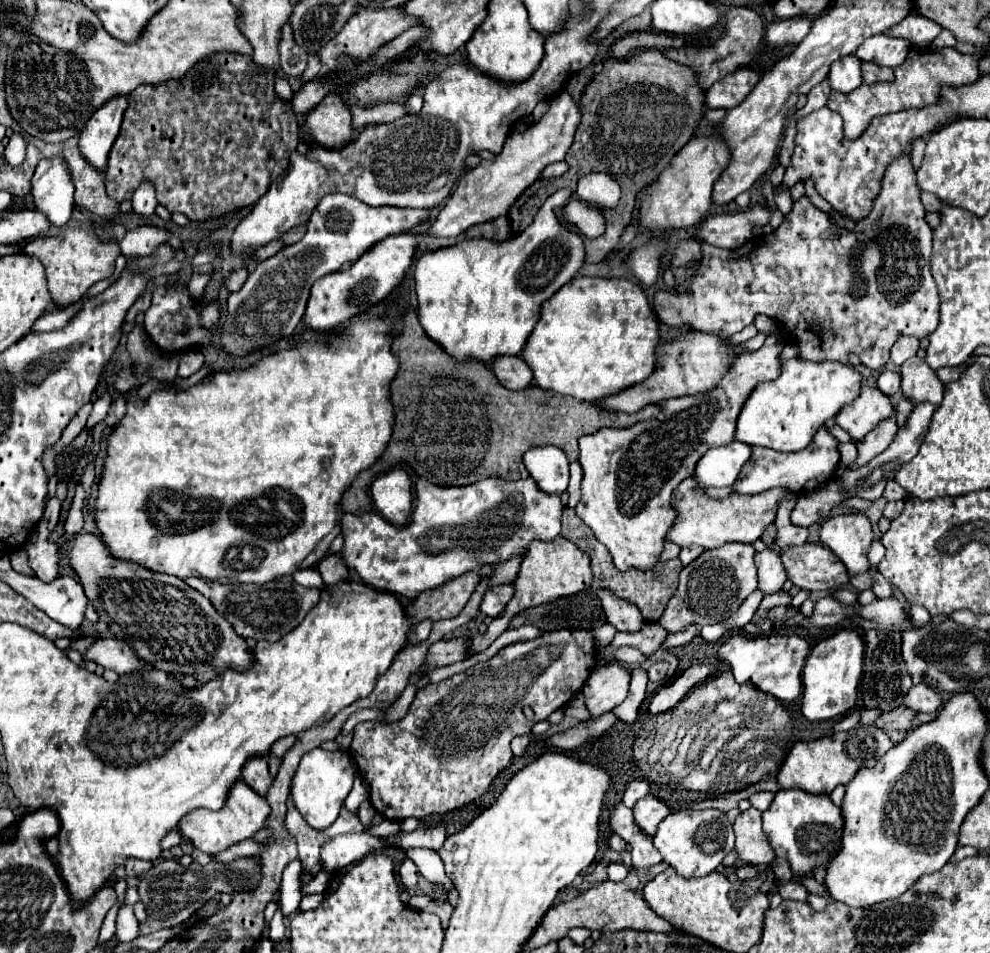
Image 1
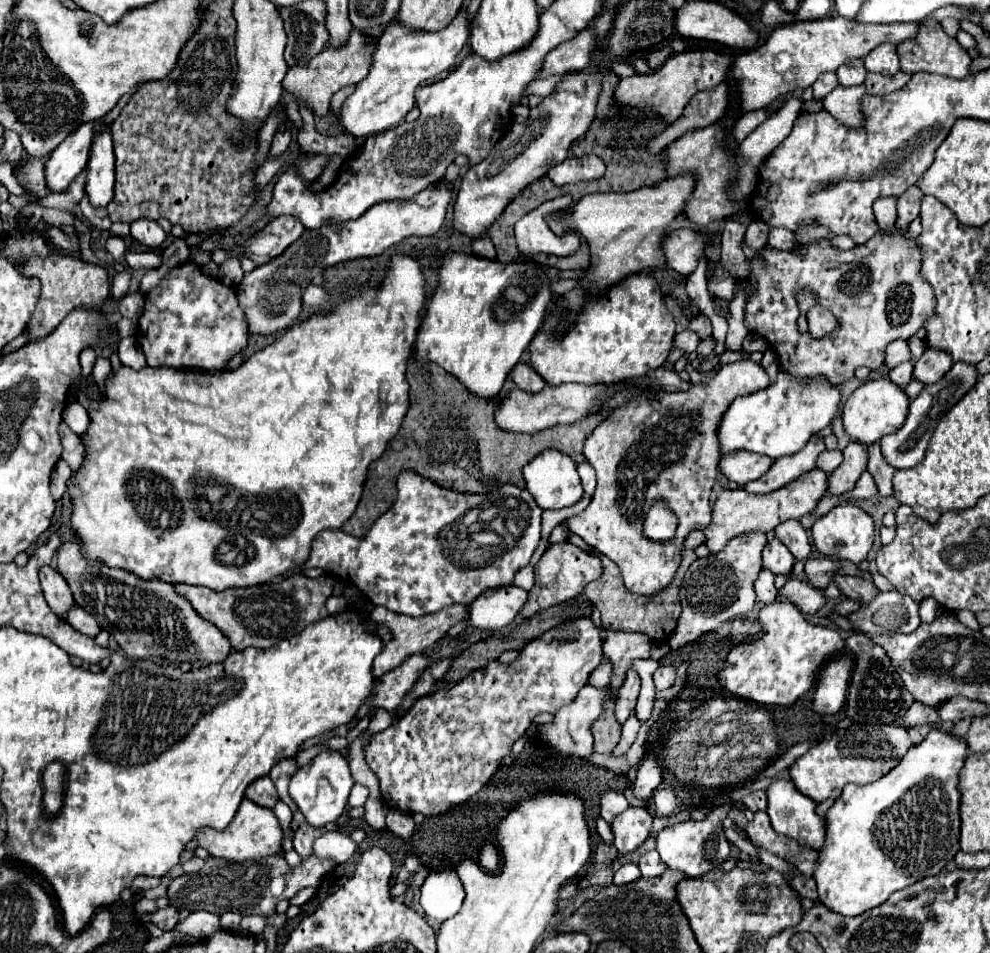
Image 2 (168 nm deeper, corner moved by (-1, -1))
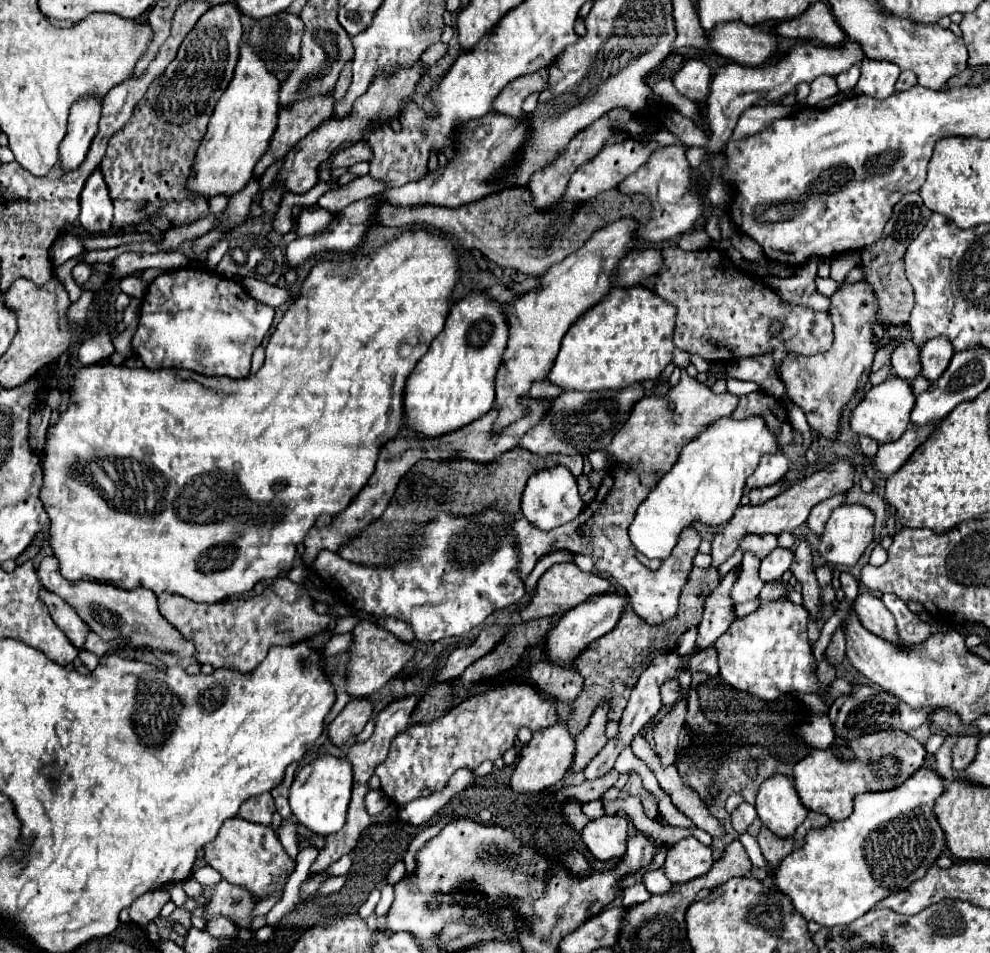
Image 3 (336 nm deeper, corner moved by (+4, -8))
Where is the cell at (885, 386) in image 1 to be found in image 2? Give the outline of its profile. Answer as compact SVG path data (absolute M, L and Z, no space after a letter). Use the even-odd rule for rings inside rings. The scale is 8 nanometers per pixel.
M908 360L908 362L902 362L900 366L896 366L894 370L890 370L890 372L888 372L888 378L890 378L894 384L898 384L900 388L906 388L908 382L912 380L912 370L914 370L914 362Z

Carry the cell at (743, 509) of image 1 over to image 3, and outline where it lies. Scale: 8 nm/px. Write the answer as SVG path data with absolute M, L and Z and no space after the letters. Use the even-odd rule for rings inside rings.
M835 461L831 467L819 471L819 473L813 473L805 479L801 479L799 483L791 485L789 489L785 489L781 495L769 499L767 503L761 503L761 505L739 505L735 515L731 517L731 521L719 531L715 533L713 537L713 551L711 551L711 559L713 559L713 565L719 567L729 555L735 553L735 549L739 547L739 541L743 535L747 533L757 533L757 535L763 535L763 533L773 533L773 535L779 535L783 531L795 531L801 523L807 521L809 517L809 511L811 507L815 507L817 503L837 495L837 493L847 493L853 485L853 467L849 461Z

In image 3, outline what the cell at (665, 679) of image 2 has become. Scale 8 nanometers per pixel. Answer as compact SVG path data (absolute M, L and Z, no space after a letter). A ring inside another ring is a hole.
M665 681L665 685L661 687L661 699L663 699L663 705L665 707L671 707L677 697L679 697L679 683L677 681Z

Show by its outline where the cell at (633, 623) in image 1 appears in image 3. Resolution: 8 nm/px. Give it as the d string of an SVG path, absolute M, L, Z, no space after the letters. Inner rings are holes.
M603 701L599 709L591 715L589 725L575 737L577 749L575 749L575 763L573 769L585 769L585 765L601 751L601 747L607 743L605 737L605 723L607 723L607 713L609 713L611 703Z

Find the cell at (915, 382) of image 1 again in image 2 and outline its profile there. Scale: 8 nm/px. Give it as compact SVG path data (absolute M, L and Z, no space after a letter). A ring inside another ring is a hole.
M926 348L922 358L916 360L914 378L924 384L938 382L938 378L942 378L942 374L946 374L946 370L950 370L950 366L952 366L952 356L946 350Z

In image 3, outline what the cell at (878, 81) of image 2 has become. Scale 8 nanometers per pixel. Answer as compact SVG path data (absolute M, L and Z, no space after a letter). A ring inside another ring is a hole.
M903 71L895 83L895 91L907 91L917 85L917 75L913 71Z

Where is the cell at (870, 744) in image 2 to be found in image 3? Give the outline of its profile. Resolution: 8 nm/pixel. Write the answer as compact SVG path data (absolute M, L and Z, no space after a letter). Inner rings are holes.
M903 731L869 733L857 739L835 739L827 749L813 749L793 767L793 783L801 803L817 813L841 821L851 815L853 797L867 791L887 791L905 781L925 763L925 747Z

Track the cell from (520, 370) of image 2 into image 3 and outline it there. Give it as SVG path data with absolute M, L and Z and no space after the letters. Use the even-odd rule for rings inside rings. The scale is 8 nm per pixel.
M535 381L529 389L529 397L535 397L535 399L553 399L561 393L561 389L549 381Z

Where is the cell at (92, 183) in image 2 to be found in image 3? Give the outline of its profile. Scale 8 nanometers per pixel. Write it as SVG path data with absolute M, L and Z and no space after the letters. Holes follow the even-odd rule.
M95 169L93 175L89 175L89 179L85 181L85 187L81 191L79 223L83 225L85 231L101 235L111 229L111 219L113 219L113 201L109 197L103 173Z

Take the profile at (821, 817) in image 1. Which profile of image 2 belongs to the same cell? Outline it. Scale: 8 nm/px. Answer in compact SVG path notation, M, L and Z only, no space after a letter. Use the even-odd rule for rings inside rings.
M774 780L770 784L770 788L766 790L768 796L768 816L772 822L772 828L778 834L790 836L794 840L798 840L800 844L818 850L824 844L824 818L820 818L816 814L816 802L806 798L804 794L798 792L798 788L794 786L792 780Z

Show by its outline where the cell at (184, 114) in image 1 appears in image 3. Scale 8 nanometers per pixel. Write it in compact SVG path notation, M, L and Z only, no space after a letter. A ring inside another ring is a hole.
M235 3L209 9L185 37L177 57L165 69L165 75L149 85L147 95L135 107L127 127L109 139L107 153L99 167L115 205L113 229L135 227L159 213L167 215L171 225L189 225L209 213L209 201L201 195L191 195L187 179L191 177L205 125L233 77L241 37L241 13ZM165 95L169 105L161 105L161 97Z

